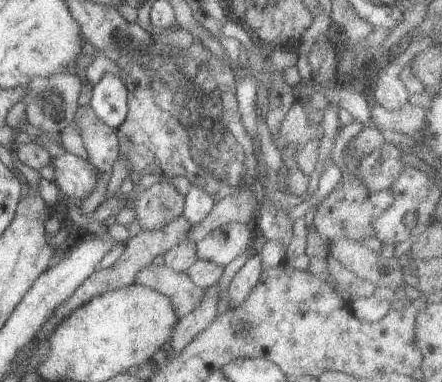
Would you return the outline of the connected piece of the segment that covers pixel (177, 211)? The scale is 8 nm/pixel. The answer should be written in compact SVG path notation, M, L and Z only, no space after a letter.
M163 179L139 192L134 210L142 232L160 230L183 216L184 196Z

